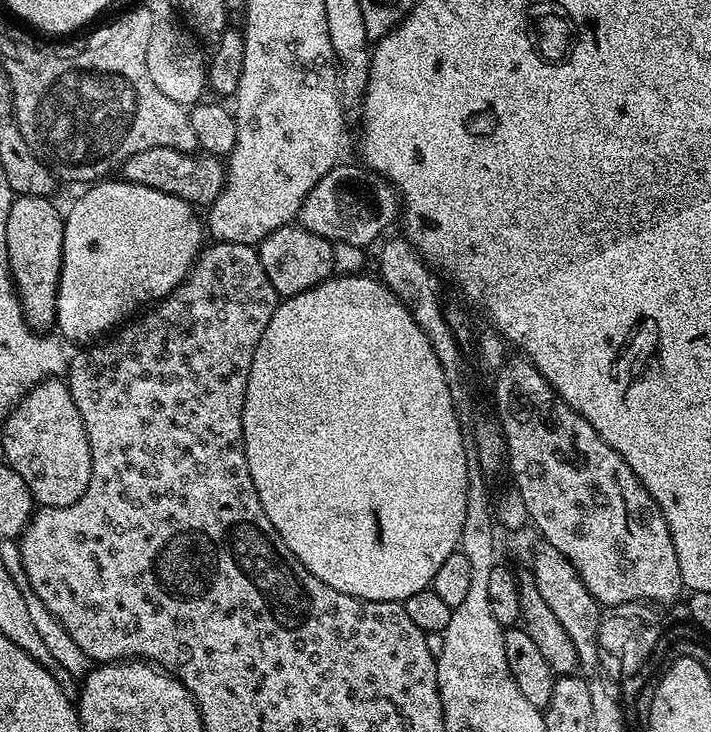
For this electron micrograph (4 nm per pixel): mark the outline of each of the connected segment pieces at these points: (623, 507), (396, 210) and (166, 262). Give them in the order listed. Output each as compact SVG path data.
M516 354L513 360L512 357L505 359L504 363L499 365L494 379L496 379L497 408L494 416L499 421L500 428L504 434L504 442L507 448L506 468L507 471L512 471L512 480L516 483L513 484L515 491L520 493L522 502L528 511L529 521L576 568L595 600L599 601L601 605L611 606L614 604L631 604L633 602L655 602L657 605L660 605L668 604L671 600L678 599L680 592L683 593L685 591L685 586L684 579L681 578L678 570L678 554L674 554L674 542L670 538L668 523L662 514L662 510L654 502L654 498L641 486L640 479L634 474L634 470L630 470L630 466L626 466L626 462L613 448L606 446L606 442L602 442L602 438L594 430L594 426L590 426L590 422L586 422L586 418L579 416L552 389L550 382L546 382L543 374L523 355Z
M338 162L330 171L322 174L314 190L306 194L300 207L298 223L301 228L327 240L350 242L350 246L367 249L368 244L375 245L381 239L380 231L387 224L394 223L396 215L401 215L402 197L399 191L391 186L384 186L379 192L372 185L373 177L359 163L358 165L344 163Z
M123 178L112 179L93 183L89 187L93 188L66 212L64 261L60 267L60 285L56 291L55 327L60 328L59 335L65 341L73 340L80 344L76 346L95 341L99 332L107 333L115 329L121 321L137 311L135 308L139 304L147 300L159 302L169 296L192 271L192 265L196 263L196 257L200 255L206 240L205 225L201 217L200 220L196 217L197 209L193 205L162 190L152 190L150 186L132 184Z

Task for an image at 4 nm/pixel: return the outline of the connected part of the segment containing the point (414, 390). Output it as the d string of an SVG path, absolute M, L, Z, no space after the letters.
M336 274L310 290L300 292L297 296L281 299L277 303L274 314L270 318L270 326L266 326L266 330L254 350L254 358L250 366L250 378L246 386L246 398L244 399L242 430L244 431L246 462L250 466L250 478L254 478L254 490L258 490L262 510L266 510L266 518L270 518L270 522L274 522L274 530L278 530L282 542L286 542L286 546L298 558L298 562L302 562L302 566L306 566L306 570L310 570L310 574L314 574L314 578L326 582L326 586L334 586L334 590L338 590L342 594L357 596L359 600L395 600L402 602L406 598L410 598L410 594L418 594L418 590L429 587L434 574L438 574L438 566L442 566L442 562L446 562L446 558L450 558L450 554L457 551L462 534L462 522L466 522L466 455L462 448L466 432L465 429L460 427L458 416L454 410L454 402L451 400L450 386L447 384L446 374L443 373L443 368L439 365L438 357L434 354L430 339L419 328L411 316L410 310L402 301L375 275L373 277L368 275Z

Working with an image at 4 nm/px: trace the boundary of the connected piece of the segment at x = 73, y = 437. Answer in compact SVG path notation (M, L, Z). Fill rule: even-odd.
M49 378L35 384L16 401L2 421L2 428L7 467L22 474L37 505L61 508L82 498L92 469L90 442L82 414L78 414L78 406L74 406L74 398L63 379Z

